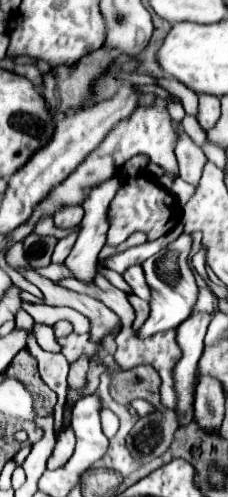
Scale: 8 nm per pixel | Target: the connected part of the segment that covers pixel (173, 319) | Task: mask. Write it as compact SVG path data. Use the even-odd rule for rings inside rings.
M182 234L168 248L164 248L158 254L150 256L142 264L144 274L146 274L146 282L148 282L150 292L152 292L152 300L150 300L150 316L142 324L142 328L136 332L136 336L148 338L156 332L178 328L192 314L192 308L194 308L196 296L198 296L198 286L194 282L194 272L190 270L190 264L188 264L190 244L192 244L190 236Z

